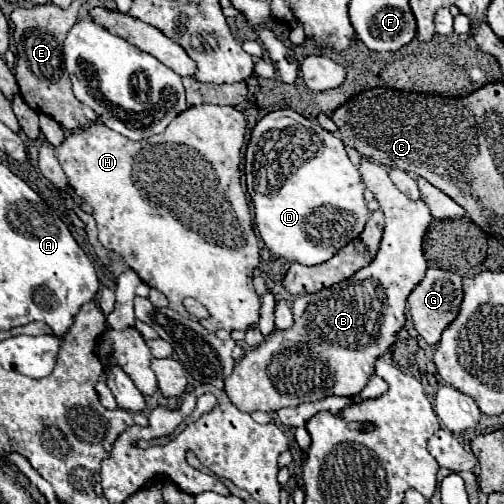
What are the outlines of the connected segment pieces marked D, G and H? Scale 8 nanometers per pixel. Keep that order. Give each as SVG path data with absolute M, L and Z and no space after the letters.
M282 108L266 114L252 130L246 158L244 174L248 184L248 194L254 202L254 218L264 244L278 256L286 260L296 260L306 266L322 264L332 258L336 250L352 242L362 230L370 216L364 200L364 184L358 168L350 162L346 146L332 132L324 130L316 120L294 112L292 108Z
M428 268L426 276L420 284L416 284L416 288L410 292L408 296L408 308L410 308L410 316L414 322L414 328L418 330L418 334L428 342L428 344L438 344L440 336L444 332L446 326L450 326L458 312L460 312L460 304L464 298L464 288L462 288L462 276L442 270L442 268Z
M200 104L184 110L162 134L148 140L134 142L94 122L88 128L68 134L56 148L56 158L76 196L94 208L92 216L98 224L102 246L118 252L148 286L164 292L170 308L182 316L190 316L182 304L184 298L196 298L210 314L206 320L200 320L210 332L220 328L228 332L248 330L260 320L262 302L252 285L254 271L260 264L259 243L238 170L244 140L246 118L242 112L234 106Z

